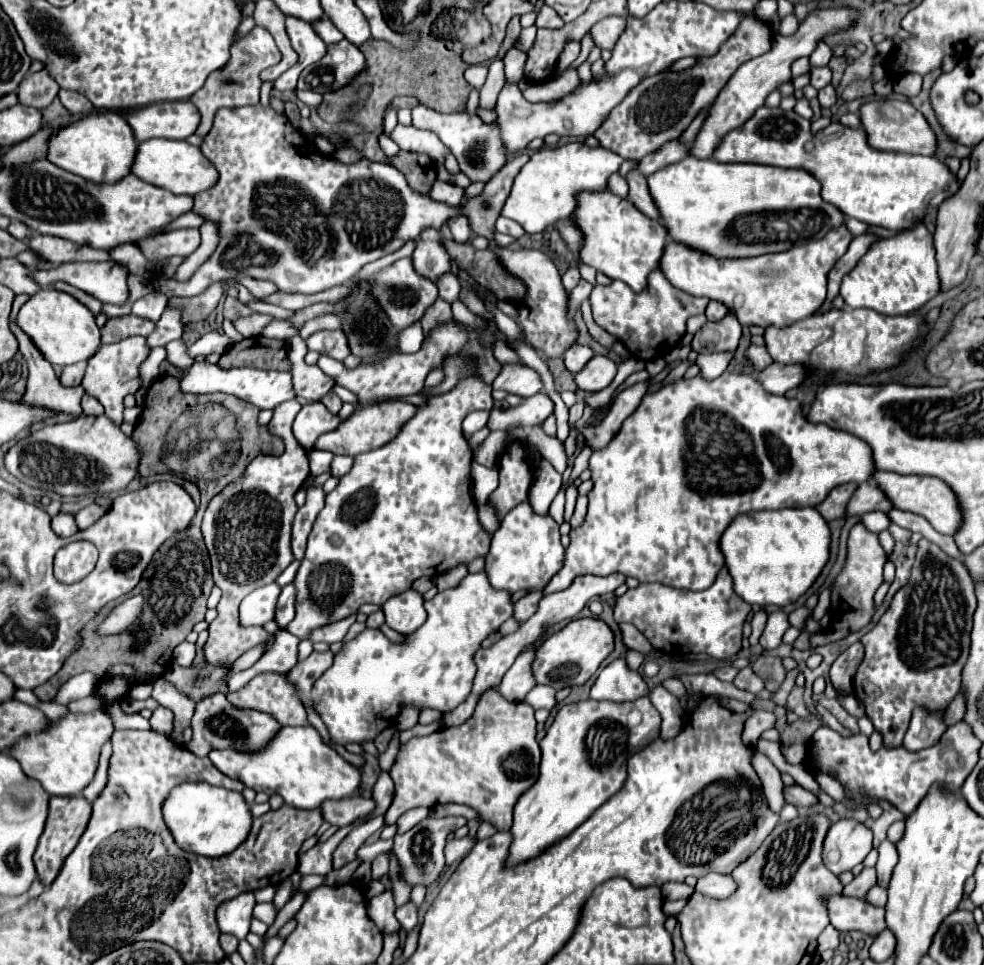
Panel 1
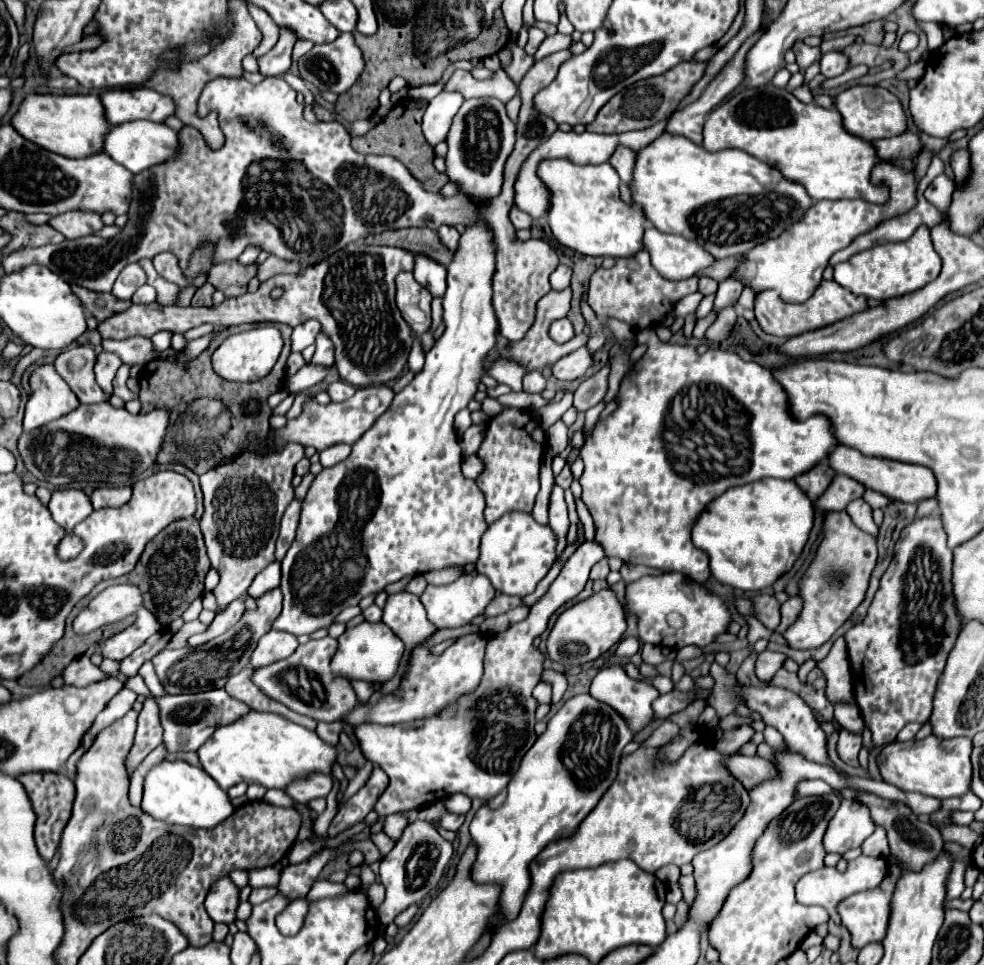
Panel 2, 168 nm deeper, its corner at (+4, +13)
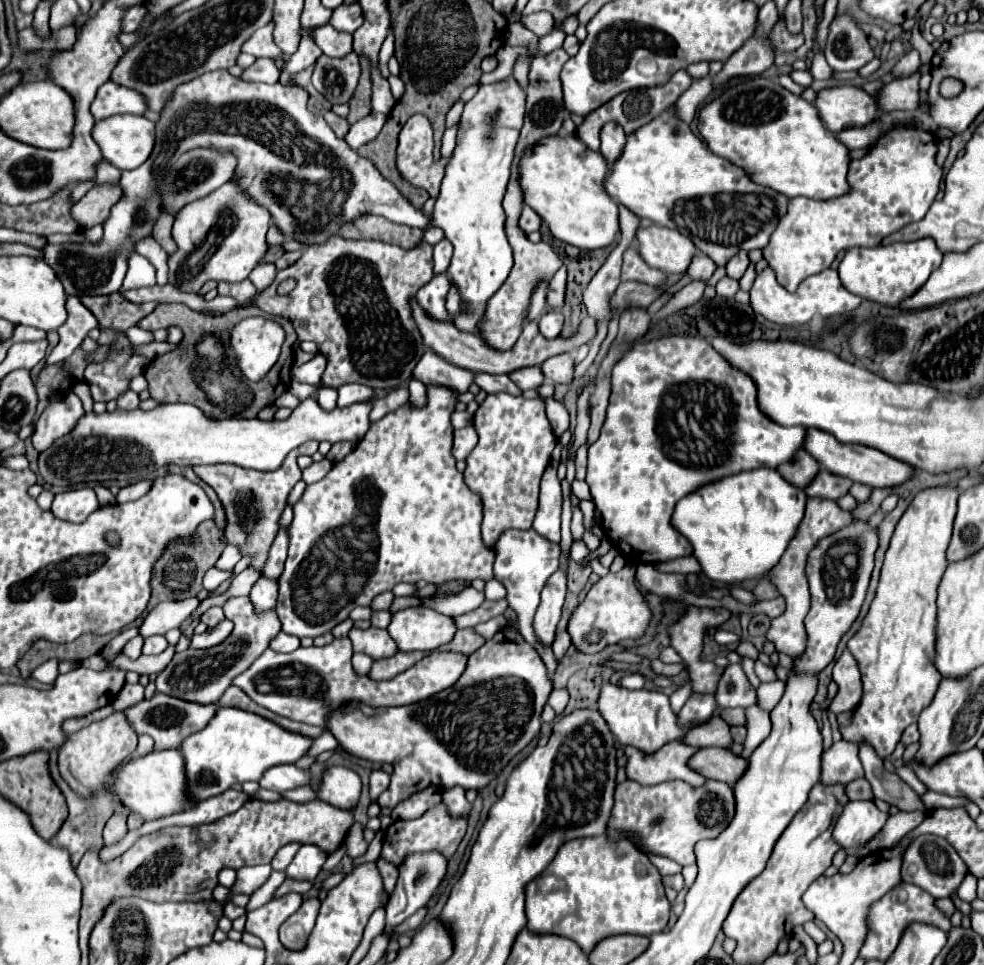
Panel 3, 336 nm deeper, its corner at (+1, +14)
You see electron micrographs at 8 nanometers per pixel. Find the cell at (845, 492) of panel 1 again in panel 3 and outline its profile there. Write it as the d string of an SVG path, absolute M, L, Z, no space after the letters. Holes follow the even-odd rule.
M799 450L795 454L795 460L791 460L791 464L781 464L777 472L793 486L805 488L811 482L811 478L815 478L815 474L819 472L819 464L811 460L811 456L805 450Z

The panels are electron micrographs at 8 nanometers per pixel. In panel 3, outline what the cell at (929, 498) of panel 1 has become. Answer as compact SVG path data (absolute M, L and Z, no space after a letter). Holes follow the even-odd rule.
M817 428L807 430L803 450L807 450L831 474L847 476L849 480L867 486L899 486L913 476L913 468L909 464L893 456L887 456L885 452L879 452L875 448L867 448L863 444L841 444L835 440L835 436L831 436L829 432L819 432Z

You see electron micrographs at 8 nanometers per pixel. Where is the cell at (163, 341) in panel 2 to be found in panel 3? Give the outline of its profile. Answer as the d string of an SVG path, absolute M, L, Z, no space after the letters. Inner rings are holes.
M137 326L127 328L127 330L125 330L125 334L127 334L127 336L133 340L133 344L147 344L147 342L153 342L151 332L141 330L141 328L137 328Z

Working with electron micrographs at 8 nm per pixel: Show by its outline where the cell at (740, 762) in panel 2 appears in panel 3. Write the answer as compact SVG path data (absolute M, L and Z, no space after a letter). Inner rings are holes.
M699 748L699 752L691 756L691 768L705 778L733 786L745 772L747 760L727 752L725 748Z

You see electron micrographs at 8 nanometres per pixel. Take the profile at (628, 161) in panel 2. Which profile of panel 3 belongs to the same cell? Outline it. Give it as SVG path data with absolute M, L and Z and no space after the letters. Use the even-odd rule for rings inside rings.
M607 122L601 132L601 154L607 160L607 164L613 164L619 158L619 152L623 152L625 146L625 132L615 122Z

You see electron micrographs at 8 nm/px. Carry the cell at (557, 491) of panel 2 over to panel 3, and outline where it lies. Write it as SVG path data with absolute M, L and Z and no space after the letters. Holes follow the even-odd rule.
M557 570L545 584L541 592L541 604L533 618L535 636L541 640L539 644L551 646L555 638L555 628L561 618L561 608L567 592L567 576L563 570Z

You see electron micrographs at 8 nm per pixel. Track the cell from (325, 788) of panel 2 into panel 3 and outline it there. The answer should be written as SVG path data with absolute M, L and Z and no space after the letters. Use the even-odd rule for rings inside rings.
M281 764L275 768L269 768L263 774L263 780L259 780L261 788L275 790L275 792L285 792L291 788L297 788L301 784L311 784L311 774L309 770L299 770L293 764Z

